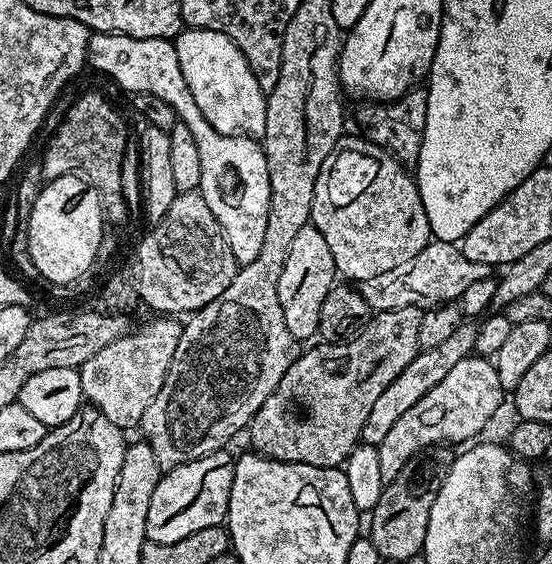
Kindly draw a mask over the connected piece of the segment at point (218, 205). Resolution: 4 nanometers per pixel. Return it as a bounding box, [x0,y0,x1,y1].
[86,32,270,266]

